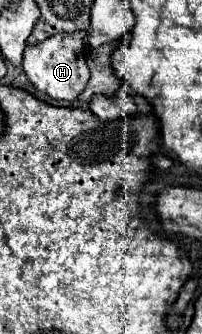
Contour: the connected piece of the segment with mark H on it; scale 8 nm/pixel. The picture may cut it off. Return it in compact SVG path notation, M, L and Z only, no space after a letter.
M86 33L54 35L34 47L26 47L22 67L24 67L28 81L42 95L48 95L50 99L58 99L58 101L74 101L82 93L82 89L86 87L90 79L86 55L84 55L84 37Z

